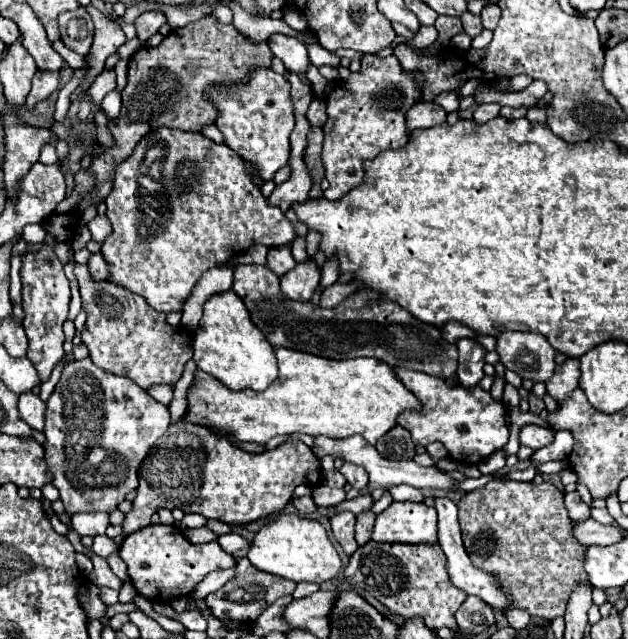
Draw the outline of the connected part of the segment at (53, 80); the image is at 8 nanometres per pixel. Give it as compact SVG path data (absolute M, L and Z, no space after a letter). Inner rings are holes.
M38 70L32 78L32 90L28 94L26 106L32 108L36 102L46 100L58 88L58 84L60 84L60 74L50 74L50 72Z

